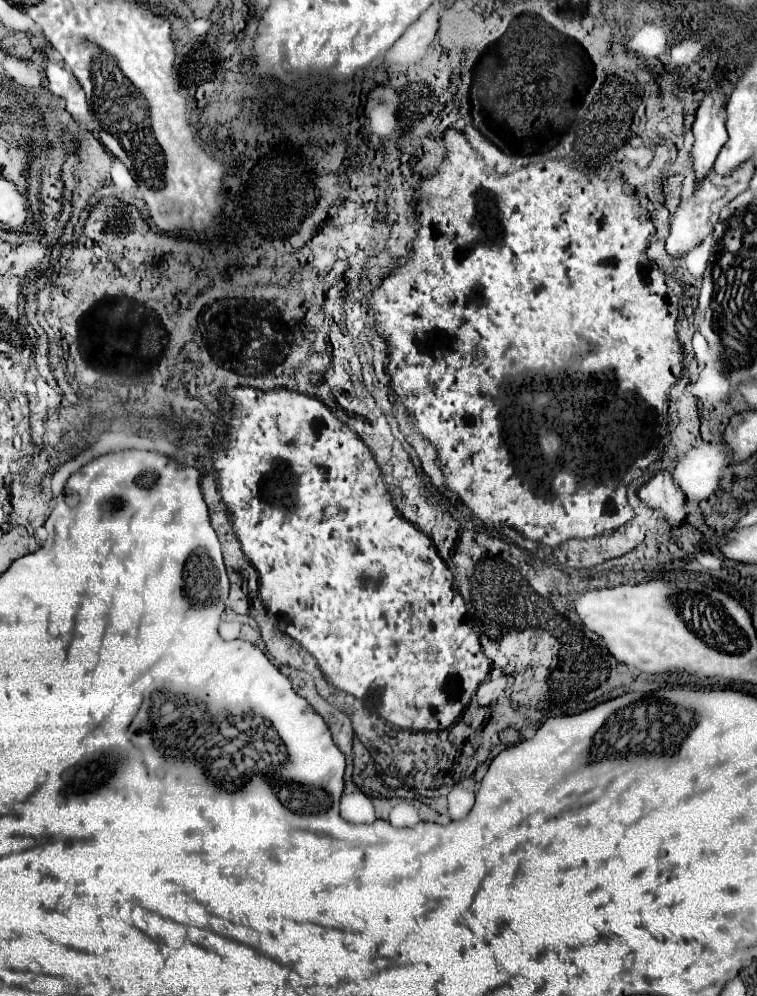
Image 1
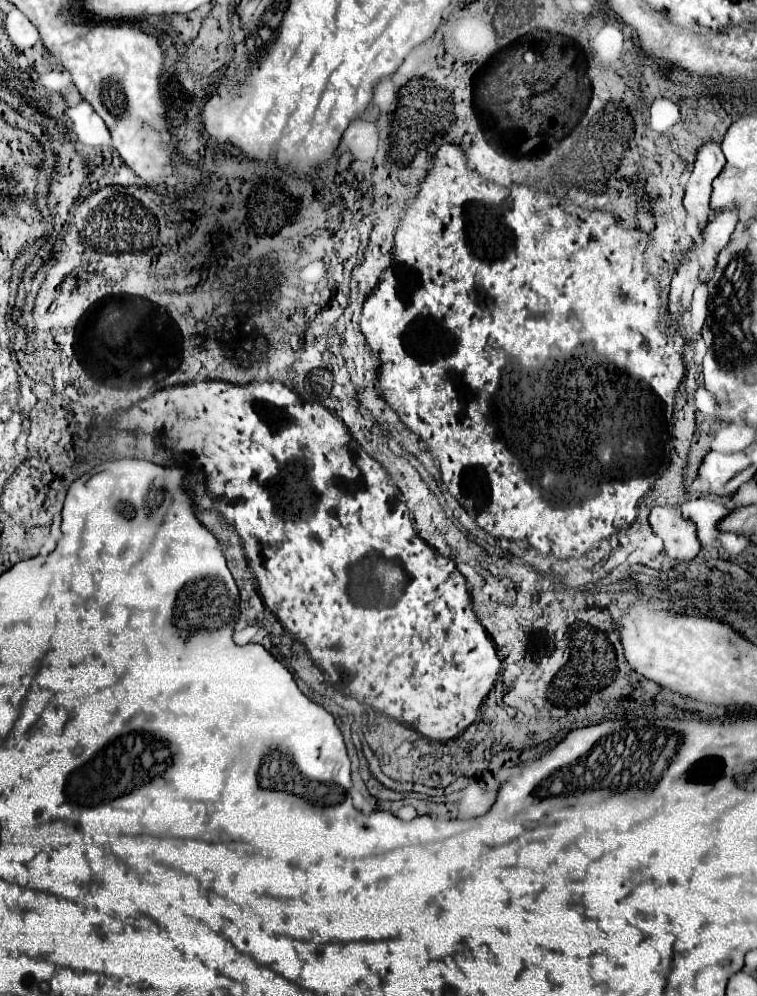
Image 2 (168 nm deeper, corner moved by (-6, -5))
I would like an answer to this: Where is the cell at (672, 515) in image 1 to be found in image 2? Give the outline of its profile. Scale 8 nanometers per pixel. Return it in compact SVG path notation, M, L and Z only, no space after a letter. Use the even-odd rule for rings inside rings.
M655 505L649 513L649 523L653 531L663 539L665 553L679 561L691 561L701 543L695 533L695 523L685 519L677 507Z

